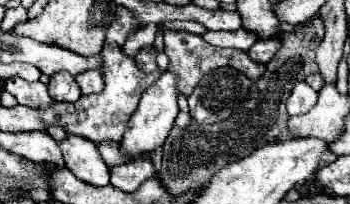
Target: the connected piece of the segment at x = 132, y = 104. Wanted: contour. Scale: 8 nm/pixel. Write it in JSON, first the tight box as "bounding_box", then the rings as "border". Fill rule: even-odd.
{"bounding_box":[66,43,162,143],"border":[[[106,43],[102,53],[100,53],[100,59],[102,59],[102,77],[104,77],[104,89],[96,95],[88,95],[88,97],[82,97],[74,103],[76,107],[76,113],[78,113],[78,119],[80,123],[78,125],[70,125],[66,129],[72,129],[68,133],[74,133],[74,135],[80,135],[80,137],[86,137],[90,139],[92,143],[100,143],[100,141],[120,141],[122,135],[124,135],[124,129],[126,129],[126,123],[128,119],[132,117],[132,113],[136,111],[138,107],[138,101],[140,101],[140,95],[160,79],[162,71],[156,71],[152,75],[146,75],[142,73],[134,59],[128,57],[120,45],[112,45],[112,43]]]}

